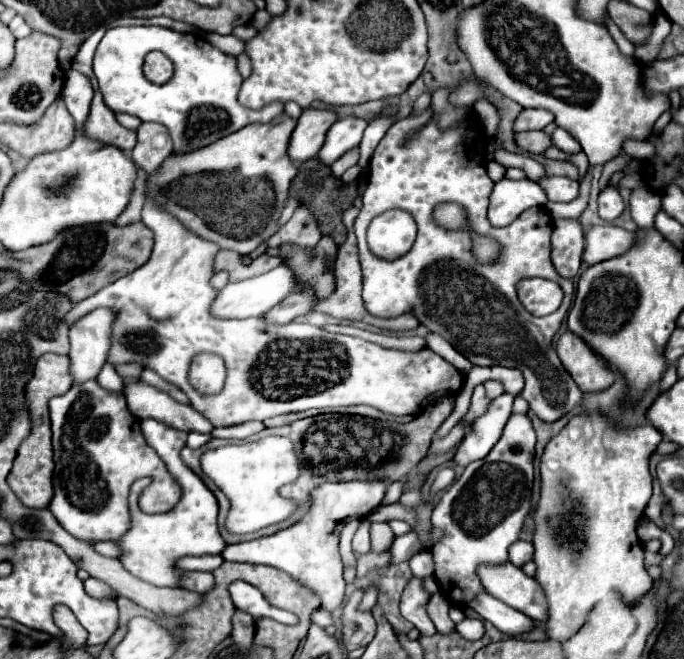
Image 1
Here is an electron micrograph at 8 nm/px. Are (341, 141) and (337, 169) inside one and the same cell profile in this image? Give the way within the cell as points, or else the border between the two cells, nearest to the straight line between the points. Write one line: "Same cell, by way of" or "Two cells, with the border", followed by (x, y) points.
Two cells, with the border (331, 166), (344, 153), (359, 146)

